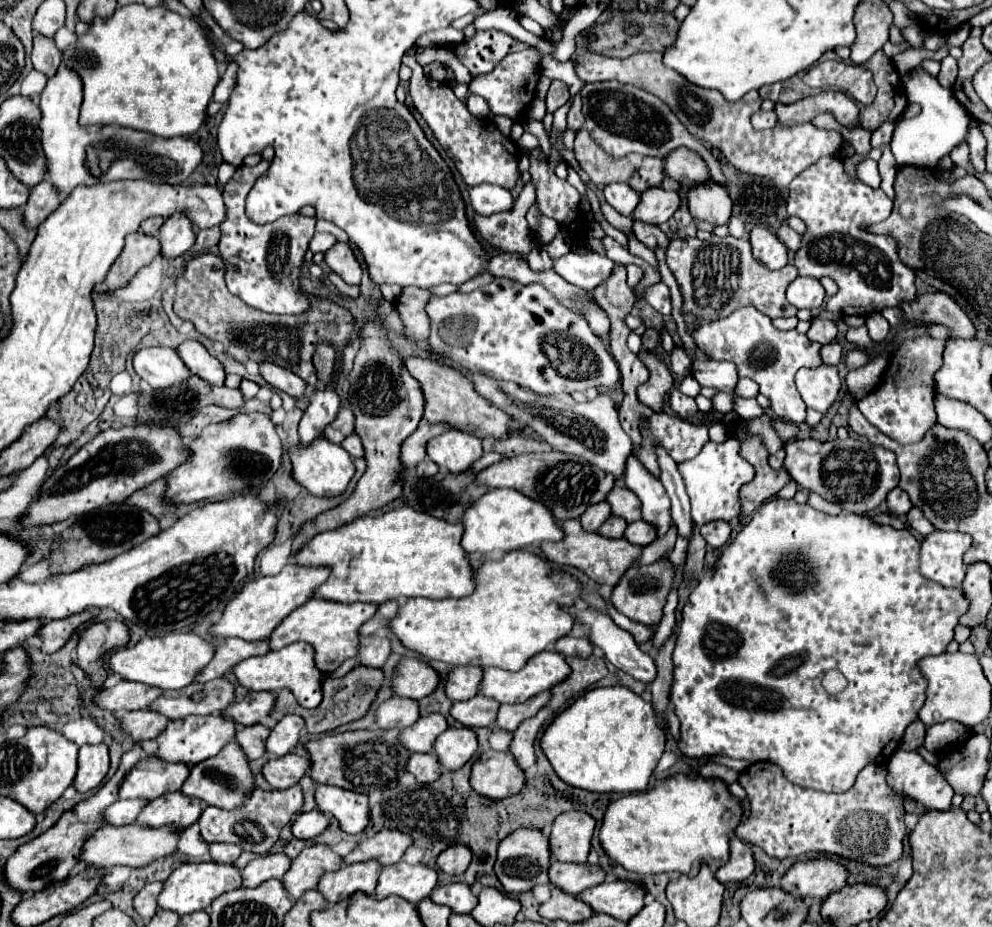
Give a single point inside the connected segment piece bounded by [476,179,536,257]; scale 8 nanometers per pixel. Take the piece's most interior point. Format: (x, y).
(508, 231)

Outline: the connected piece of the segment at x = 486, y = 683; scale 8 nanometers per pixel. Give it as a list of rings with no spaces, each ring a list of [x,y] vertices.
[[[552,649],[552,651],[544,651],[544,653],[534,655],[526,663],[526,667],[516,671],[516,673],[514,671],[504,671],[504,669],[498,669],[498,667],[484,669],[484,679],[482,679],[480,691],[486,697],[492,697],[492,699],[496,699],[500,703],[524,703],[530,697],[534,697],[534,695],[538,695],[538,693],[542,693],[546,689],[552,689],[554,685],[564,681],[568,675],[570,675],[570,665],[564,661],[564,655],[558,655]]]

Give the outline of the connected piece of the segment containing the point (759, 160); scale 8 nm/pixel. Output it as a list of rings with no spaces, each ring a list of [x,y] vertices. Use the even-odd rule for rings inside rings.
[[[586,51],[576,59],[576,73],[586,83],[596,81],[618,81],[618,83],[630,83],[634,87],[640,87],[648,93],[654,93],[660,97],[674,115],[680,119],[680,123],[702,141],[710,141],[712,147],[716,147],[730,165],[740,169],[742,173],[756,175],[756,177],[770,177],[776,181],[776,185],[788,187],[788,183],[814,165],[820,157],[834,155],[840,143],[838,131],[818,129],[812,123],[796,125],[796,127],[774,127],[770,131],[756,131],[750,125],[752,113],[758,111],[762,99],[758,97],[758,91],[746,93],[738,101],[726,101],[722,93],[716,89],[704,89],[694,83],[690,83],[686,77],[682,77],[678,71],[666,67],[662,63],[662,53],[634,53],[626,59],[618,57],[604,57],[594,51]]]

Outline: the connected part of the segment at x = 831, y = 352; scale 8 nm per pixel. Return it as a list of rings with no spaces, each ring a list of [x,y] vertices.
[[[832,341],[828,345],[822,345],[822,349],[820,349],[820,357],[822,357],[822,361],[826,365],[838,365],[838,361],[842,359],[842,355],[844,355],[842,345],[838,345],[836,341]]]

